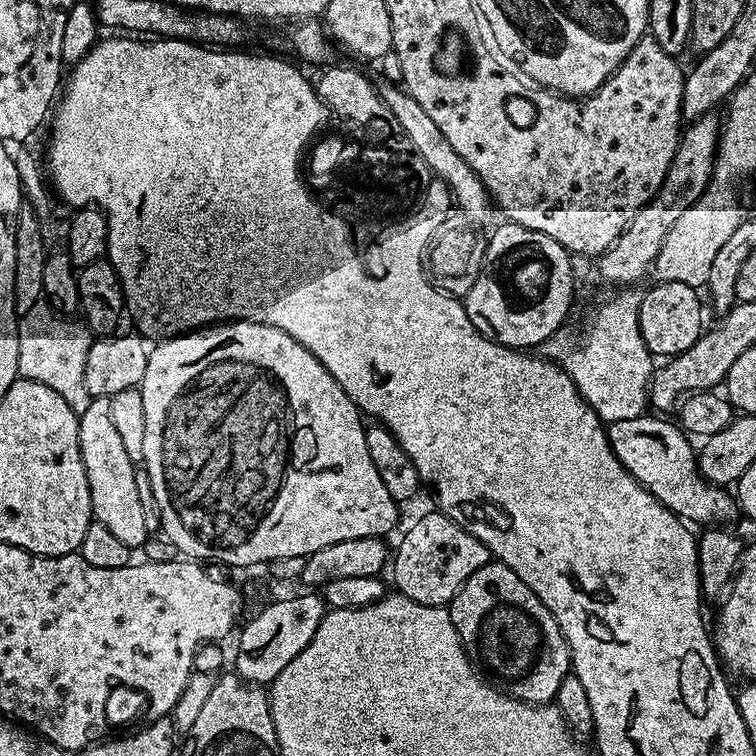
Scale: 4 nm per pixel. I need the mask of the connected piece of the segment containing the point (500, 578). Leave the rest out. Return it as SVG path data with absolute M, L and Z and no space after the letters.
M490 562L482 566L482 570L474 570L474 574L466 578L462 590L458 590L458 594L452 599L448 613L454 622L454 630L458 630L468 659L504 695L527 704L547 704L555 701L558 686L562 686L562 678L572 672L572 655L568 643L554 614L546 610L538 594L534 594L534 590L530 590L530 586L526 586L526 582L522 582L522 578L518 578L518 574L510 570L510 566Z

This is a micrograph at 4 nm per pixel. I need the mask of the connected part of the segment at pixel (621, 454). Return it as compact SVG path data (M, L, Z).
M645 414L638 418L626 418L626 422L614 422L607 425L606 431L608 441L614 450L614 454L618 458L618 462L622 462L622 466L627 472L635 478L646 490L650 490L650 494L654 494L654 498L658 498L658 502L662 502L681 520L689 525L704 524L703 526L724 526L738 516L738 501L727 487L711 484L696 467L697 449L694 447L693 441L689 439L679 423L673 422L671 419L659 420L658 417L652 416L656 414Z

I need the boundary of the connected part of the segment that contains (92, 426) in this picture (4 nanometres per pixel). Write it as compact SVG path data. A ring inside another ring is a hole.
M93 396L90 406L78 413L78 442L82 450L82 462L86 466L86 482L90 486L90 502L95 520L102 522L124 543L129 550L140 550L150 539L145 527L142 504L135 485L137 465L126 454L125 444L114 426L110 396Z

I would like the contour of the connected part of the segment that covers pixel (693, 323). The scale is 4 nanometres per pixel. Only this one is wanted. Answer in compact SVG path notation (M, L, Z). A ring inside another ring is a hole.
M656 282L653 285L653 288L648 293L645 291L640 298L642 338L653 357L671 358L690 350L690 346L700 340L705 327L704 312L700 309L701 293L686 286L686 282Z

